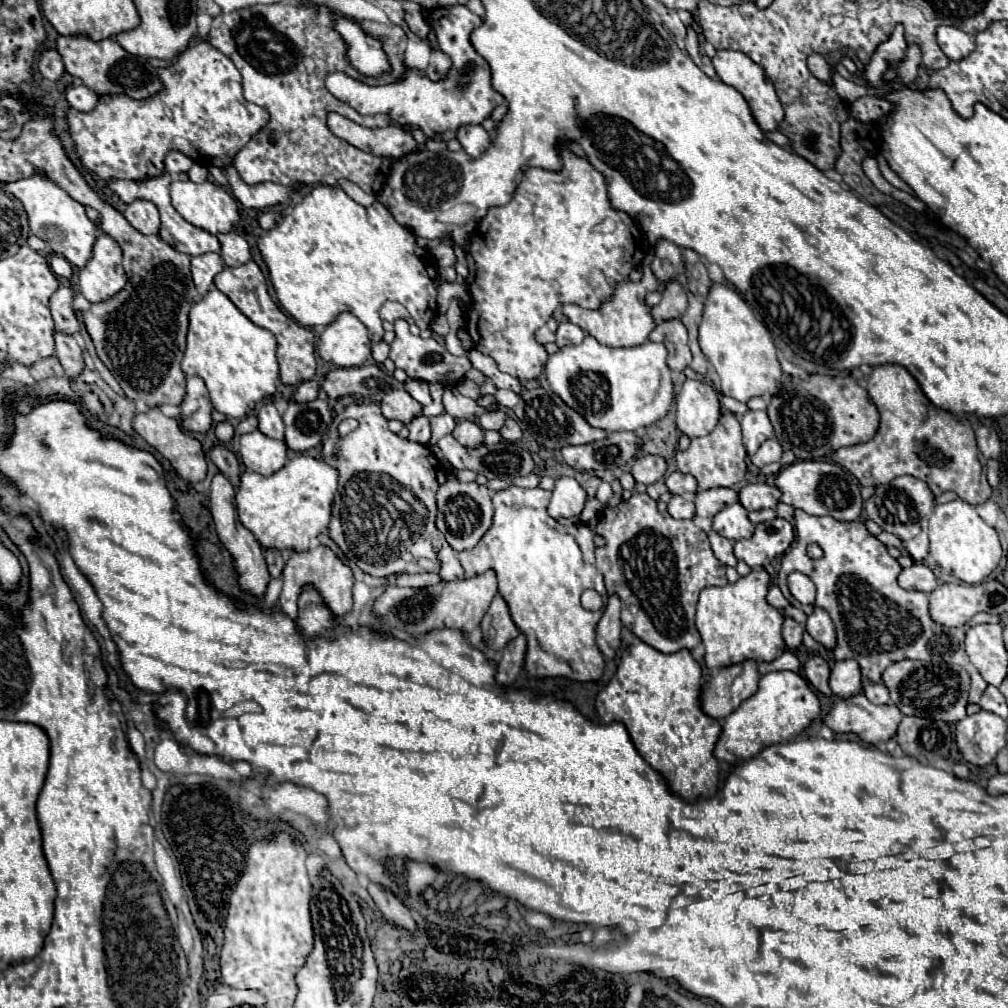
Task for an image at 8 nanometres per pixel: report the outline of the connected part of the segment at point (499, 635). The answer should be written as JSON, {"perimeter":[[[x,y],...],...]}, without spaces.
{"perimeter":[[[500,594],[494,596],[488,612],[492,614],[492,626],[496,628],[496,638],[494,638],[492,648],[494,648],[494,650],[500,650],[500,648],[506,646],[506,642],[510,642],[514,636],[518,636],[520,630],[516,628],[514,620],[512,620],[512,616],[510,616],[508,604],[504,602],[504,598],[502,598]]]}

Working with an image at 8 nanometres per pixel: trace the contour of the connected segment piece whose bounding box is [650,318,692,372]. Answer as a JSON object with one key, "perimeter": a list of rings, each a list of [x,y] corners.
{"perimeter":[[[672,318],[656,324],[656,328],[650,332],[650,340],[662,342],[668,348],[668,366],[672,370],[680,372],[690,364],[692,354],[688,350],[688,332],[682,320]]]}

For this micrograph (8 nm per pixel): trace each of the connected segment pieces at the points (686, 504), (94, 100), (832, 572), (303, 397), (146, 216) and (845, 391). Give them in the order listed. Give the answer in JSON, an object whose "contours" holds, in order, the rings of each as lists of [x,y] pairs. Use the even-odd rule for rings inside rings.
{"contours":[[[[674,496],[674,498],[668,502],[668,512],[670,512],[676,520],[694,518],[694,516],[696,516],[694,502],[692,502],[690,498],[682,498],[682,496]]],[[[84,85],[68,88],[66,98],[70,106],[80,112],[93,110],[99,101],[98,94]]],[[[802,510],[794,512],[796,538],[794,544],[782,556],[782,568],[778,572],[778,586],[782,594],[792,600],[786,578],[790,572],[806,574],[816,586],[814,606],[824,608],[838,634],[838,646],[834,648],[836,660],[858,660],[862,676],[870,682],[880,682],[882,672],[890,662],[898,660],[930,660],[932,654],[940,654],[950,664],[960,664],[970,674],[968,702],[976,704],[986,690],[986,682],[968,660],[964,652],[964,628],[946,628],[936,624],[928,612],[928,596],[918,590],[902,590],[896,582],[902,566],[892,558],[886,546],[866,530],[864,522],[840,522],[836,518],[810,516]],[[806,542],[818,542],[824,550],[824,558],[812,560],[806,556]]],[[[306,380],[306,382],[302,382],[300,388],[296,390],[294,400],[298,400],[298,402],[310,402],[310,400],[314,400],[314,398],[318,396],[318,390],[320,390],[320,382],[316,382],[316,380]]],[[[134,200],[126,206],[124,218],[142,234],[158,234],[160,214],[158,208],[148,200]]],[[[810,374],[808,380],[802,380],[798,376],[784,378],[780,394],[772,396],[768,402],[768,418],[774,426],[774,434],[780,446],[784,450],[792,450],[800,460],[818,460],[830,456],[830,452],[836,452],[838,448],[862,444],[874,436],[880,424],[878,410],[870,402],[866,388],[862,388],[852,376],[818,376],[818,374]]]]}

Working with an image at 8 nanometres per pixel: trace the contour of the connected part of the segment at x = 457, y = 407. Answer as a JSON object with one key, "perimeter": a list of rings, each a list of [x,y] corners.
{"perimeter":[[[444,388],[444,408],[454,418],[478,418],[486,408],[480,408],[472,398],[462,396],[456,388]]]}

